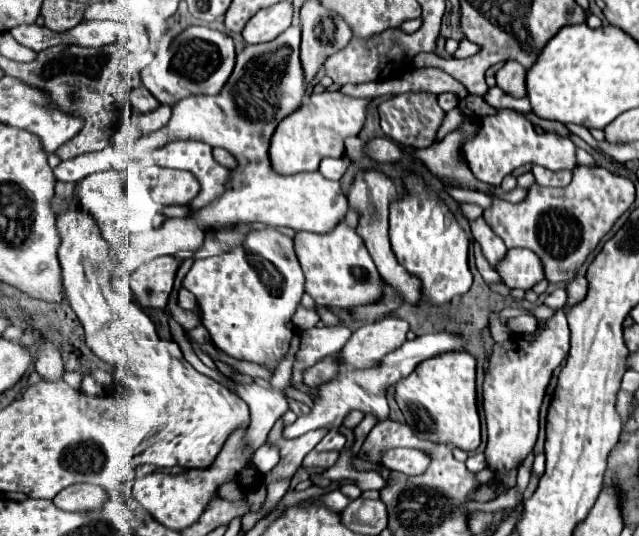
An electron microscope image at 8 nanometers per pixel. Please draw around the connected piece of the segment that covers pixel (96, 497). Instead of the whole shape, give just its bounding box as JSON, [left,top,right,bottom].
[52,483,106,511]

